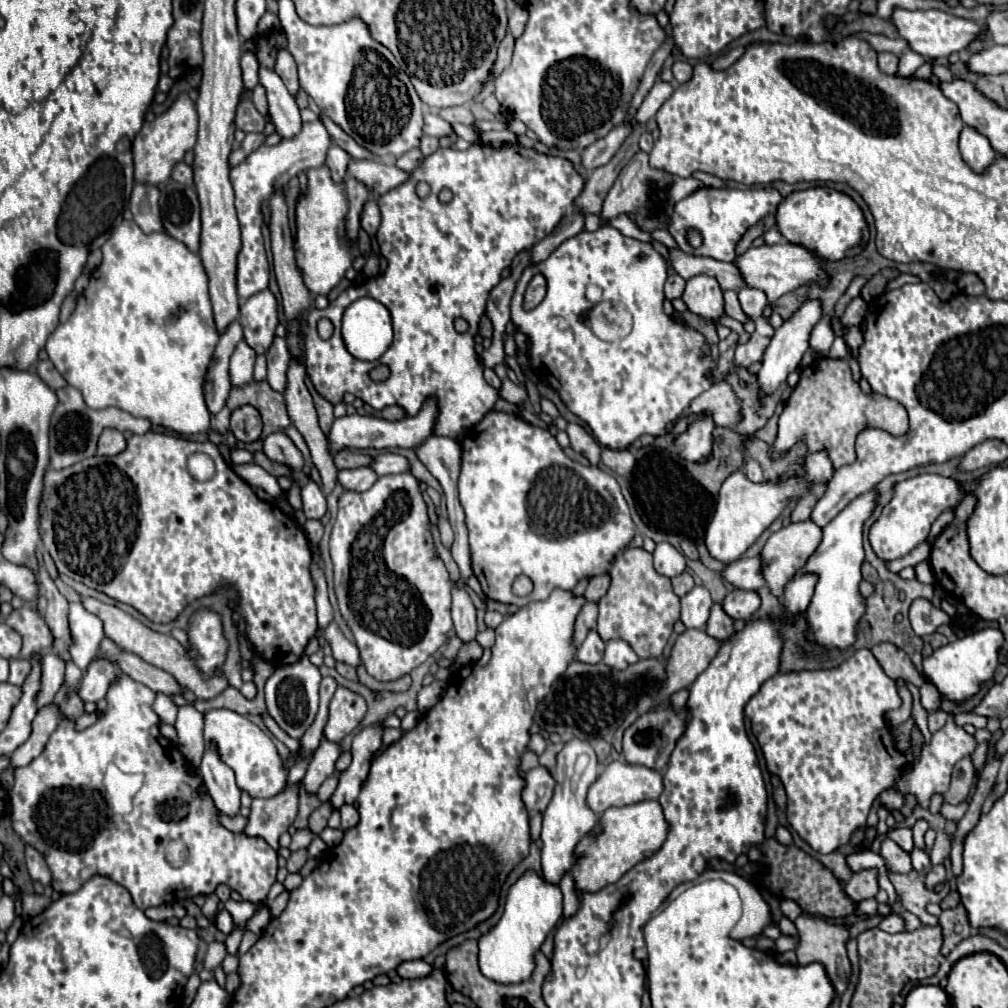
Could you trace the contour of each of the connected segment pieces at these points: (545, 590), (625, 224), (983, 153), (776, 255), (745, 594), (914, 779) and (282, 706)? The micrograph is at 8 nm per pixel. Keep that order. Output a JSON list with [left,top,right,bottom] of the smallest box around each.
[[459,411,635,607],[610,215,653,243],[959,127,995,173],[735,243,829,323],[723,589,761,621],[745,649,977,853],[265,655,321,739]]

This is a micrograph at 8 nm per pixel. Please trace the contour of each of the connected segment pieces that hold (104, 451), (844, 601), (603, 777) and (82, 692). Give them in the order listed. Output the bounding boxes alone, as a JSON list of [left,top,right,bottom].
[[97,429,125,457],[797,491,877,649],[587,761,663,813],[79,659,115,703]]

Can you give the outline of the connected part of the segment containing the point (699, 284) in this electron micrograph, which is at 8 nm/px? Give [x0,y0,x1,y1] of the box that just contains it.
[681,275,725,325]

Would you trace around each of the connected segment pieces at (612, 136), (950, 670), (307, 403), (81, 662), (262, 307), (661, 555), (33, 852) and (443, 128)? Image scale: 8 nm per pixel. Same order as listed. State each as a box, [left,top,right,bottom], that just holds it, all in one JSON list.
[[581,123,633,171],[923,627,1005,701],[285,357,337,495],[67,603,105,669],[239,289,277,353],[655,543,685,577],[25,845,51,885],[423,113,453,139]]

